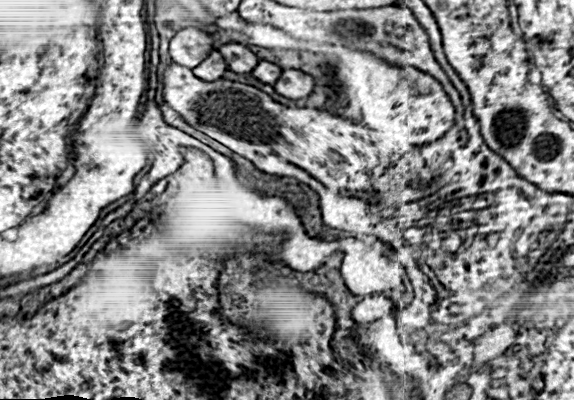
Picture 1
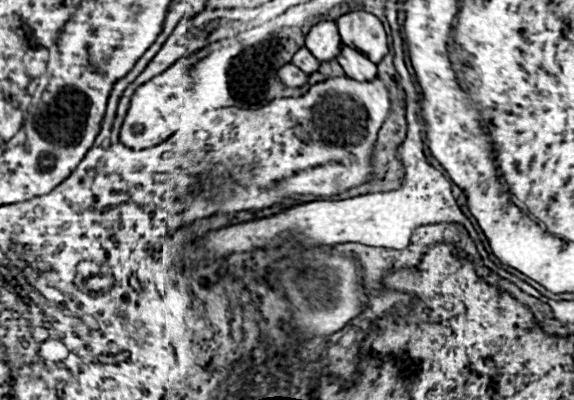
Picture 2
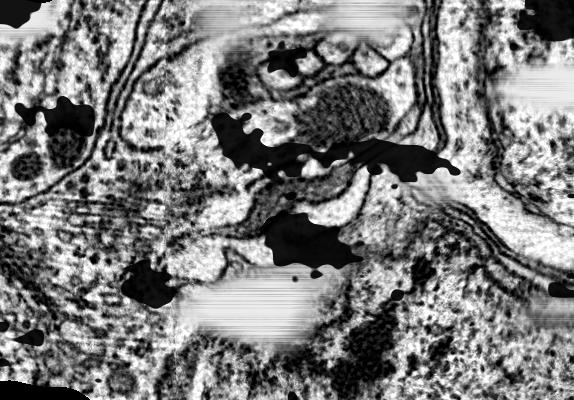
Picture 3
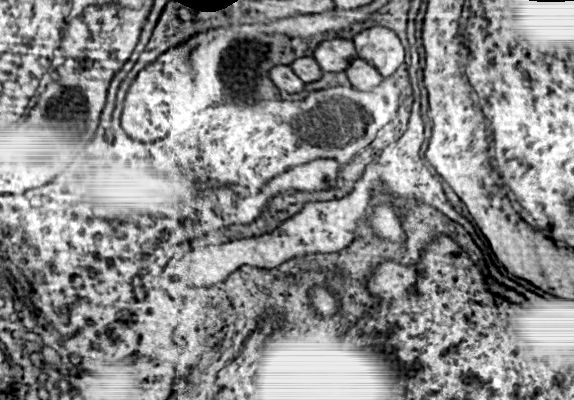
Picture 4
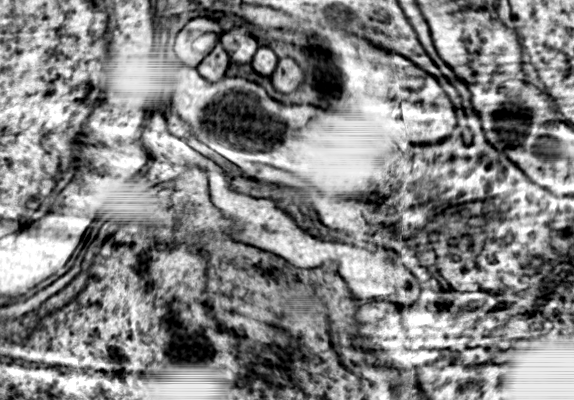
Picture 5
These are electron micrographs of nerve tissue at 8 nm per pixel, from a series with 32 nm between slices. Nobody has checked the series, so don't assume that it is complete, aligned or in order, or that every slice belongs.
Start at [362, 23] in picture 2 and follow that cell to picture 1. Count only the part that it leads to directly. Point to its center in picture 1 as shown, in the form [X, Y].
[189, 47]

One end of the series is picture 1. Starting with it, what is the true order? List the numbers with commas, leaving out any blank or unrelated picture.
1, 3, 5, 4, 2

